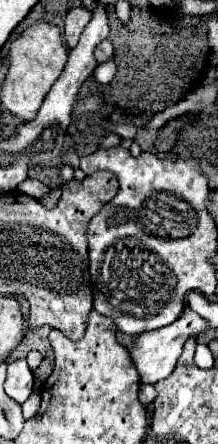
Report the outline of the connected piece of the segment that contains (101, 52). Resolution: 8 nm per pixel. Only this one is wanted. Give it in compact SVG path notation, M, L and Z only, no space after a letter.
M103 40L97 48L95 48L95 60L97 62L105 62L105 60L111 60L113 58L113 46L109 40Z

